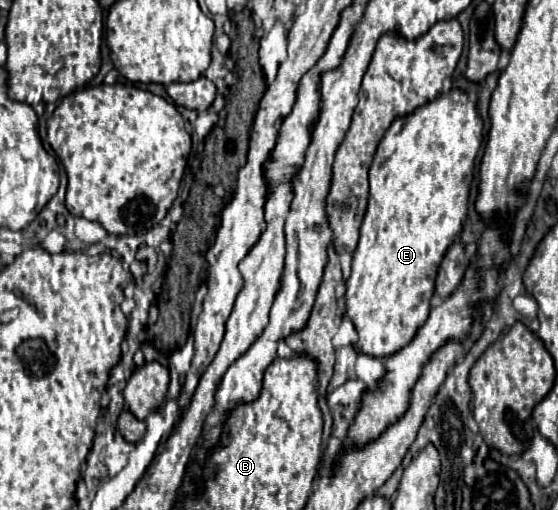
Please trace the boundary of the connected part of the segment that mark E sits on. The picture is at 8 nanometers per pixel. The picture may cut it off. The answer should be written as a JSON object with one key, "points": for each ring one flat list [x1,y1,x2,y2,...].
{"points":[[450,89,448,93,438,95,434,101,420,105,418,109,414,109,414,113,410,115,402,115,398,119,392,121,392,125,388,127,388,131,384,133,374,163,370,167,370,199,368,199,368,209,364,215,364,223,360,227,360,241,358,247,354,251,354,261,352,261,352,275,346,281,346,315,348,319,354,323,356,331,358,331,358,343,356,349,360,353,368,353,374,357,388,357,396,351,400,351,404,345,408,345,412,341,412,337,416,335,416,331,426,323,426,317,430,313,430,297,434,295,434,279,440,267,440,261,444,257,444,253,448,251,448,247,454,243,454,239,460,235,462,225,466,221,468,215,468,193,470,193,470,181,474,175,474,159,478,155,478,149,482,145,482,119,478,115,476,103,472,103,468,99,468,95,460,89]]}

